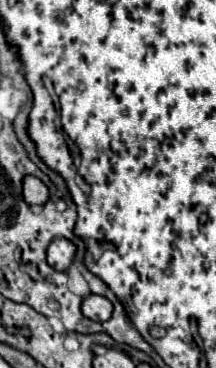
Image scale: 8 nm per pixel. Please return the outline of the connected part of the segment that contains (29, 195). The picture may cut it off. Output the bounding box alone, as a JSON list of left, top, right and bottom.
[24,177,48,205]

